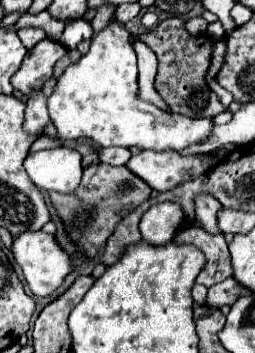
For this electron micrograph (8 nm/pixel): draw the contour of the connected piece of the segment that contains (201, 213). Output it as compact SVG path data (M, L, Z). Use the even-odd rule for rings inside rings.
M197 195L195 197L195 217L203 223L203 229L209 233L219 233L217 227L217 211L221 203L213 195Z

